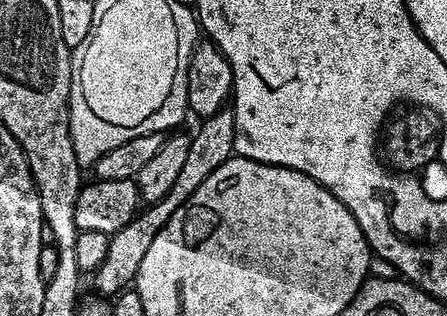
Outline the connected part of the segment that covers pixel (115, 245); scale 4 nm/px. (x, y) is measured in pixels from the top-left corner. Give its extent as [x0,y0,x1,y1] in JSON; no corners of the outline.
[94,108,236,295]

